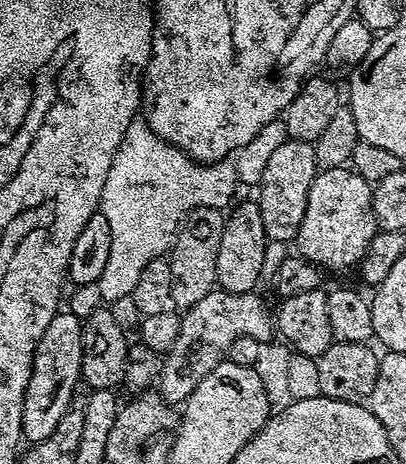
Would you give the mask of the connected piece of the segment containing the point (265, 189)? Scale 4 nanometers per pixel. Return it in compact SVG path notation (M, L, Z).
M286 139L274 150L256 186L256 202L261 212L262 227L267 240L288 243L296 235L305 214L309 188L317 175L315 146L308 141Z

